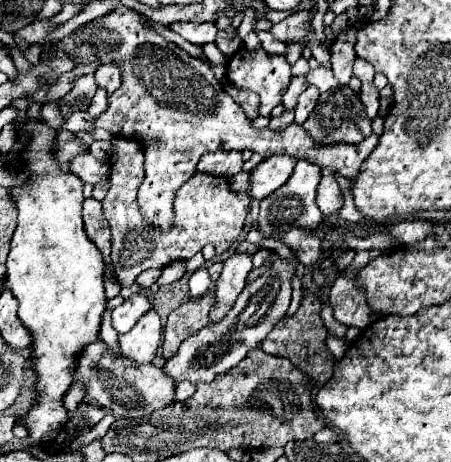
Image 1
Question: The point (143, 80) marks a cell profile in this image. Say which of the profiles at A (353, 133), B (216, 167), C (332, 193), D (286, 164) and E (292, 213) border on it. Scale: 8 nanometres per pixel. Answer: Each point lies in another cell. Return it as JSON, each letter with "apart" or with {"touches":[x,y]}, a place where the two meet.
{"A":{"touches":[328,143]},"B":{"touches":[215,151]},"C":{"touches":[329,168]},"D":{"touches":[283,154]},"E":{"touches":[311,162]}}

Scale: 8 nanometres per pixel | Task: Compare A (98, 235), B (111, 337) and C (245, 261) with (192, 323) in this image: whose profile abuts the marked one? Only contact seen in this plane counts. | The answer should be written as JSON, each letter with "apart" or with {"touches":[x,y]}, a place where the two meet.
{"A":"apart","B":"apart","C":{"touches":[214,304]}}

